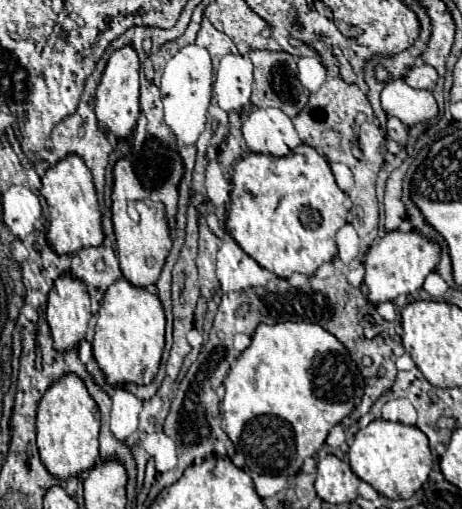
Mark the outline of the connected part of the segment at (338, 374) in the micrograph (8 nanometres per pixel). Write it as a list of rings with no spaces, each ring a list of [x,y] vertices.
[[[261,323],[251,339],[251,345],[239,355],[223,383],[225,397],[221,403],[221,429],[231,437],[237,453],[245,457],[245,467],[249,471],[289,477],[301,469],[307,457],[321,449],[329,431],[349,417],[355,409],[355,397],[357,405],[361,403],[365,379],[345,345],[317,323]]]

